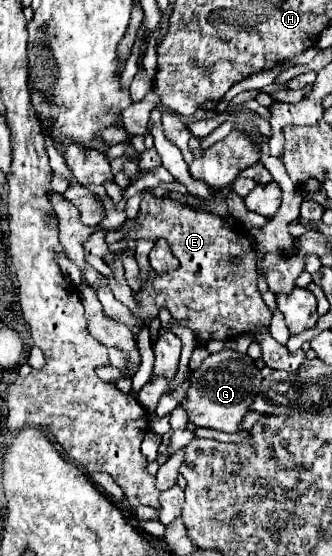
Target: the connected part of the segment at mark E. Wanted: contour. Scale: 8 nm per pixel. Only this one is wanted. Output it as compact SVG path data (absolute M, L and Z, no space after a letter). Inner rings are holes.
M146 195L142 199L140 205L140 215L138 215L138 223L140 227L128 233L128 239L166 239L172 247L174 257L180 261L180 269L170 271L170 273L158 273L154 277L146 277L140 273L142 279L142 293L136 295L136 299L140 301L142 309L140 313L136 313L136 317L140 321L144 321L146 317L156 317L160 307L166 307L174 319L188 319L188 327L194 331L196 339L206 345L212 339L230 339L234 335L242 335L248 329L254 327L262 327L268 325L272 319L270 309L266 307L266 303L262 301L262 295L256 287L258 279L256 279L256 252L248 235L242 227L224 227L222 219L214 213L206 213L206 211L190 211L190 207L172 201L172 199L158 199L152 195ZM232 255L240 255L240 259L244 259L244 263L240 263L240 267L236 267L236 271L228 271L228 259L232 259Z

